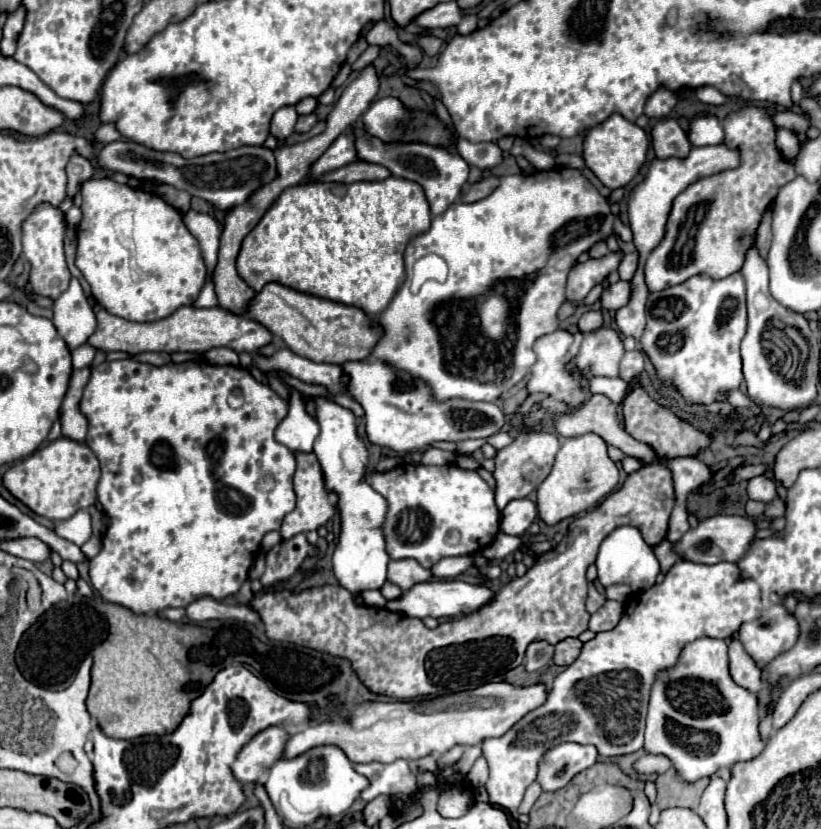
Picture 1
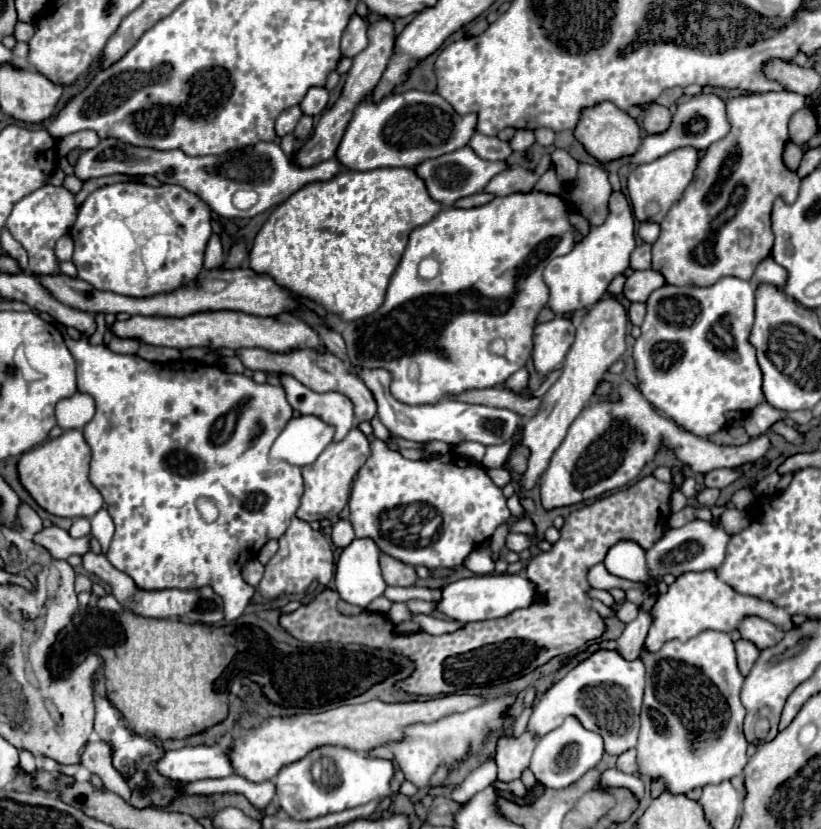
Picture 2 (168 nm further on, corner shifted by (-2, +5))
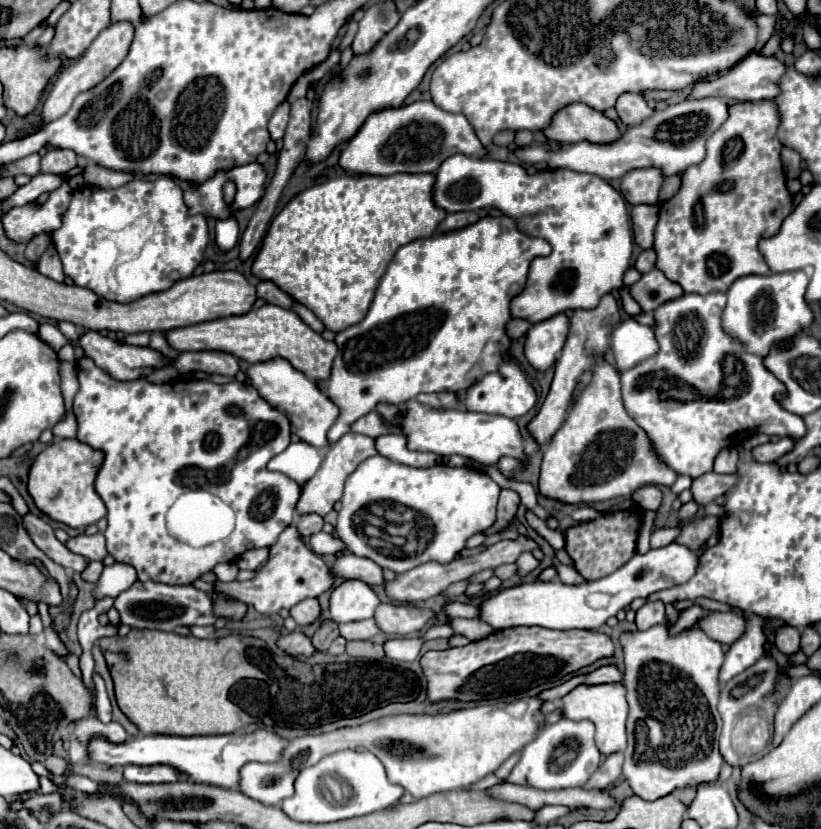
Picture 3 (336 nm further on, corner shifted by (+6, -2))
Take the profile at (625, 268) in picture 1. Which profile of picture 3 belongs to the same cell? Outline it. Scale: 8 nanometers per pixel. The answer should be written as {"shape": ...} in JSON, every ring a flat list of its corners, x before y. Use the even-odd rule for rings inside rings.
{"shape":[[646,249,646,251,642,251,640,257,636,259,636,269,638,269,640,273,648,273,648,271,652,271,654,265,656,265,656,251,654,251,654,249]]}

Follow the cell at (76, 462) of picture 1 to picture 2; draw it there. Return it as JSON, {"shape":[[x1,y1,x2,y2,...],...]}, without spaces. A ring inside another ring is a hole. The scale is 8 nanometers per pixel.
{"shape":[[66,430,58,438,22,454,18,460,18,478,28,494,36,500,36,504,46,512,64,518,90,518,104,504,100,492,88,480,90,460,92,450,84,440,82,430]]}

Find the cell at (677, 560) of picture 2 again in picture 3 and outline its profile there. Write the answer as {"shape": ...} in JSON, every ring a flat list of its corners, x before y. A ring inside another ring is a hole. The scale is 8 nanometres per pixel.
{"shape":[[670,543,660,549,650,549,646,555,634,555,624,567,596,581,584,581,580,585,566,585,562,581,536,581,502,589,482,601,480,619,490,623,494,629,520,625,536,625,560,631,598,629,606,623,608,617,616,615,620,609,626,609,636,597,648,597,656,591,686,583,696,573,696,565,698,553,690,551,684,545]]}

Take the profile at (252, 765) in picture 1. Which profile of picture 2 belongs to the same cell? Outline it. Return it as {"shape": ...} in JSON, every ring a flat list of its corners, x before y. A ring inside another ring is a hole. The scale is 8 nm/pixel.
{"shape":[[220,746,168,750,156,768,160,774,180,782,194,782,204,778,228,778,234,774,230,748]]}

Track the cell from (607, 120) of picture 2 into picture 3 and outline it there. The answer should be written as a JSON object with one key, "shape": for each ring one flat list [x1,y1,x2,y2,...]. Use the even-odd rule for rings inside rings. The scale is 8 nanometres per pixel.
{"shape":[[570,103,556,111,550,125,542,133,550,141,566,145,580,141,616,141,616,137,620,137,614,121,584,103]]}

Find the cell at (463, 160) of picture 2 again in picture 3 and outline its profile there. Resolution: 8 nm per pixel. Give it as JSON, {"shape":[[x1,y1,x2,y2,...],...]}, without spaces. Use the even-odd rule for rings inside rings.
{"shape":[[454,155,448,161,444,161,444,165,436,171,436,187,434,187,434,203,442,209,446,209,448,213,458,213,458,211,478,211,478,209,498,209,502,215,512,217,516,221,516,227,530,235,530,237,542,237,550,243,552,253,548,257,536,257,530,263,530,271,528,271,528,279,526,279,526,287,510,301,510,315,516,319,526,319,528,323,538,323,544,321,556,313,564,313,568,309,594,309,600,301,600,297,604,293,610,293,614,289,624,287,622,277,626,273,626,269,630,267,630,257,632,257,632,231,630,231,630,219,628,219,628,207,626,201,622,197,622,193,618,193,614,187,610,187,604,179,596,177,596,175,588,175,588,173,576,173,576,171,568,171,568,169,546,169,546,171,538,171,534,175,528,175,524,171,522,165,518,163,508,163,508,161,496,161,496,159,474,159,474,157,464,157,464,155]]}

